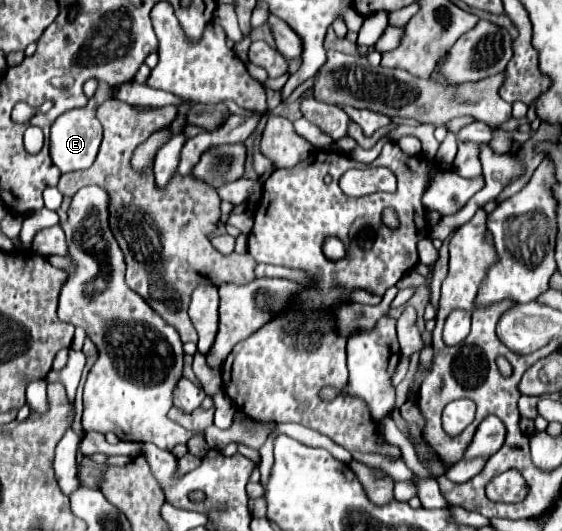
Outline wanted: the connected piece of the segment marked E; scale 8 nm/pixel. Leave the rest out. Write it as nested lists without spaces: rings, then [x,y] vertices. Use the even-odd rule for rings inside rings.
[[[97,80],[97,94],[89,100],[87,108],[79,108],[79,110],[69,110],[65,114],[61,114],[55,124],[51,126],[51,142],[49,142],[49,152],[53,158],[53,164],[61,170],[61,172],[73,172],[73,170],[85,170],[95,162],[95,156],[99,152],[99,144],[101,144],[101,124],[95,118],[95,106],[99,102],[103,102],[105,98],[109,98],[113,94],[113,88],[103,82]]]

